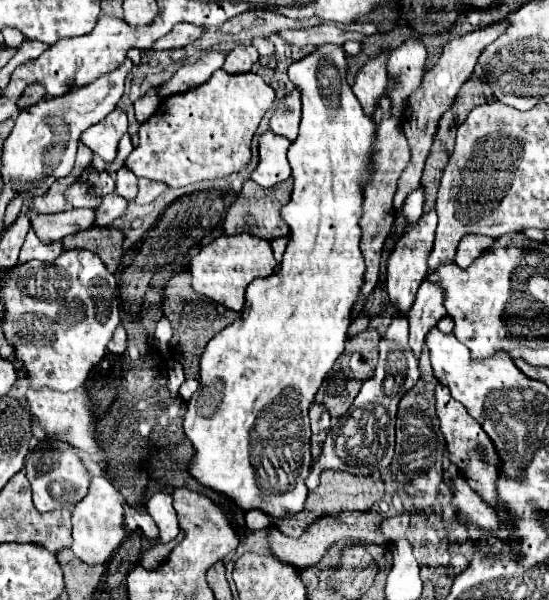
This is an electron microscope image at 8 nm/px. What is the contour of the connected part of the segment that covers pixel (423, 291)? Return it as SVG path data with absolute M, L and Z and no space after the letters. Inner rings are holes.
M425 278L423 284L419 286L411 312L407 312L409 332L411 332L409 346L417 356L421 354L427 332L435 328L443 316L447 316L447 310L443 306L443 288Z

